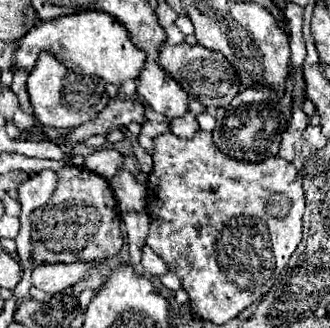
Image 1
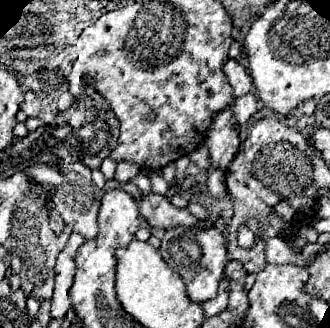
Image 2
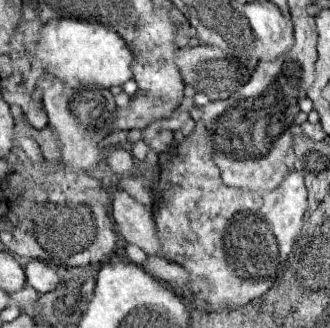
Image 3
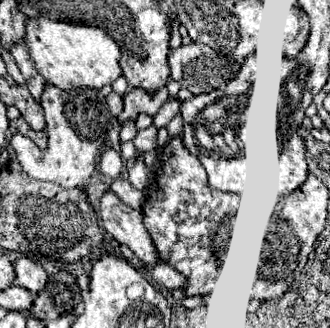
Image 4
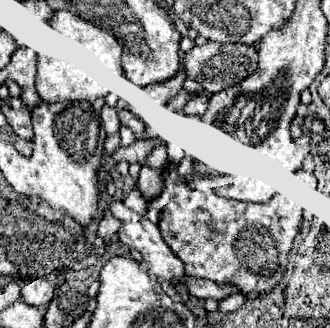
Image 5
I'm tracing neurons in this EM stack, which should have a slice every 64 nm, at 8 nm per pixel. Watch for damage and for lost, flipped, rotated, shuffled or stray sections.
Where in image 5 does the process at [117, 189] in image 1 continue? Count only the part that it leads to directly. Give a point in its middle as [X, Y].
[136, 232]

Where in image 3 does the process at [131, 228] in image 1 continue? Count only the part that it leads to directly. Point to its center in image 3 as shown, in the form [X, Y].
[138, 257]

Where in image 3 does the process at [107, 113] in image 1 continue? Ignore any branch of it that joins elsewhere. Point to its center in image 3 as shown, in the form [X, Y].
[143, 111]

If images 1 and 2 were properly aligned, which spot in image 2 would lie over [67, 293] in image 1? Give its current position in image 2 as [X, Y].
[324, 118]

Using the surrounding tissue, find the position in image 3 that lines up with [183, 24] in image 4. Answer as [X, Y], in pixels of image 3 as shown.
[194, 25]

